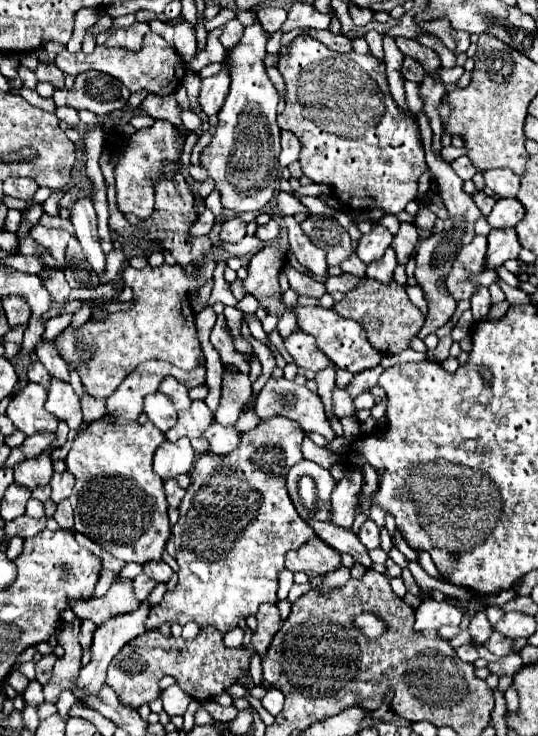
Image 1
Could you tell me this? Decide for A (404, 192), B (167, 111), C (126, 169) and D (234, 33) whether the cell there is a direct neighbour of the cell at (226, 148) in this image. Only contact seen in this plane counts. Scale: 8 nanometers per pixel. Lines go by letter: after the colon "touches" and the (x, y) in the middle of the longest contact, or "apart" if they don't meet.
A: touches (277, 122)
B: apart
C: apart
D: touches (238, 42)

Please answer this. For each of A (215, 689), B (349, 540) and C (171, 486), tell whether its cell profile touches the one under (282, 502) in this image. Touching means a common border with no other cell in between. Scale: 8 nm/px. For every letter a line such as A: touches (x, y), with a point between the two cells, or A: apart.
A: touches (214, 628)
B: touches (313, 528)
C: touches (181, 499)

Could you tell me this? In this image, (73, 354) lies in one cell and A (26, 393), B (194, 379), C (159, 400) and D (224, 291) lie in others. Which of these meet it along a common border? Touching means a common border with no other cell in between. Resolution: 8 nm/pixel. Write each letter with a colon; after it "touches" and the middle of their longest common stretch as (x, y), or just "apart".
A: apart
B: touches (155, 360)
C: apart
D: touches (213, 270)

